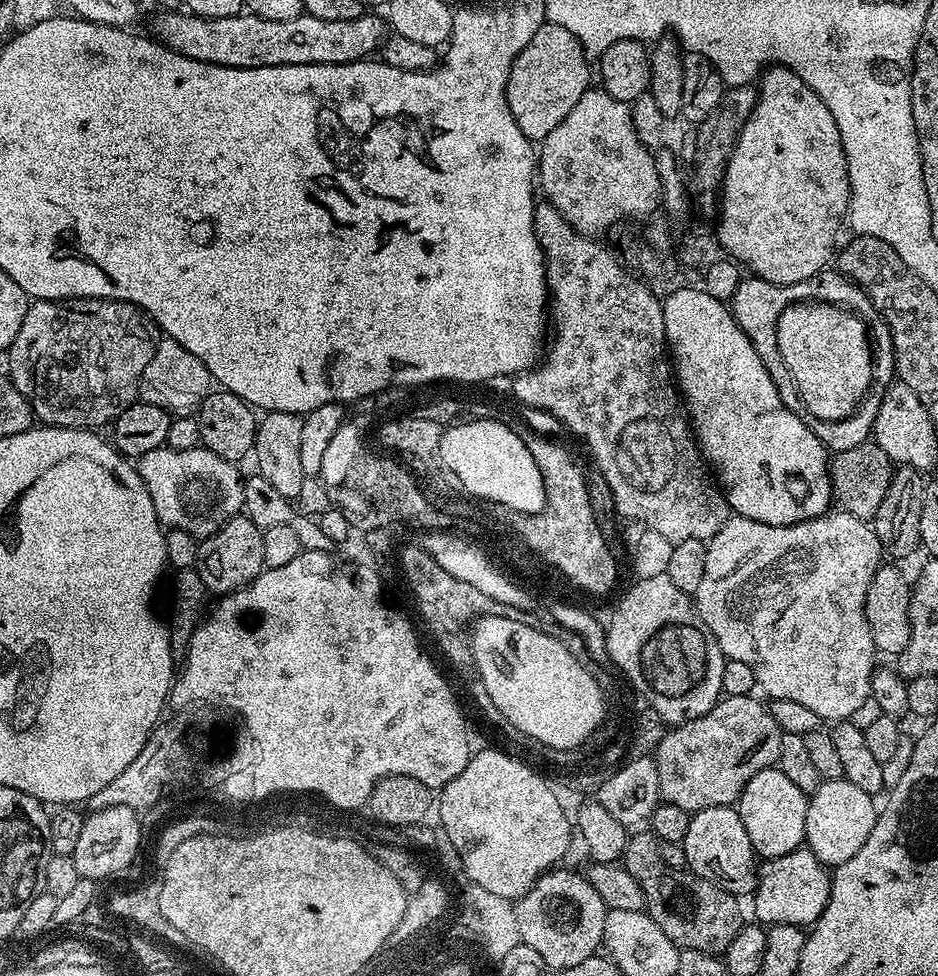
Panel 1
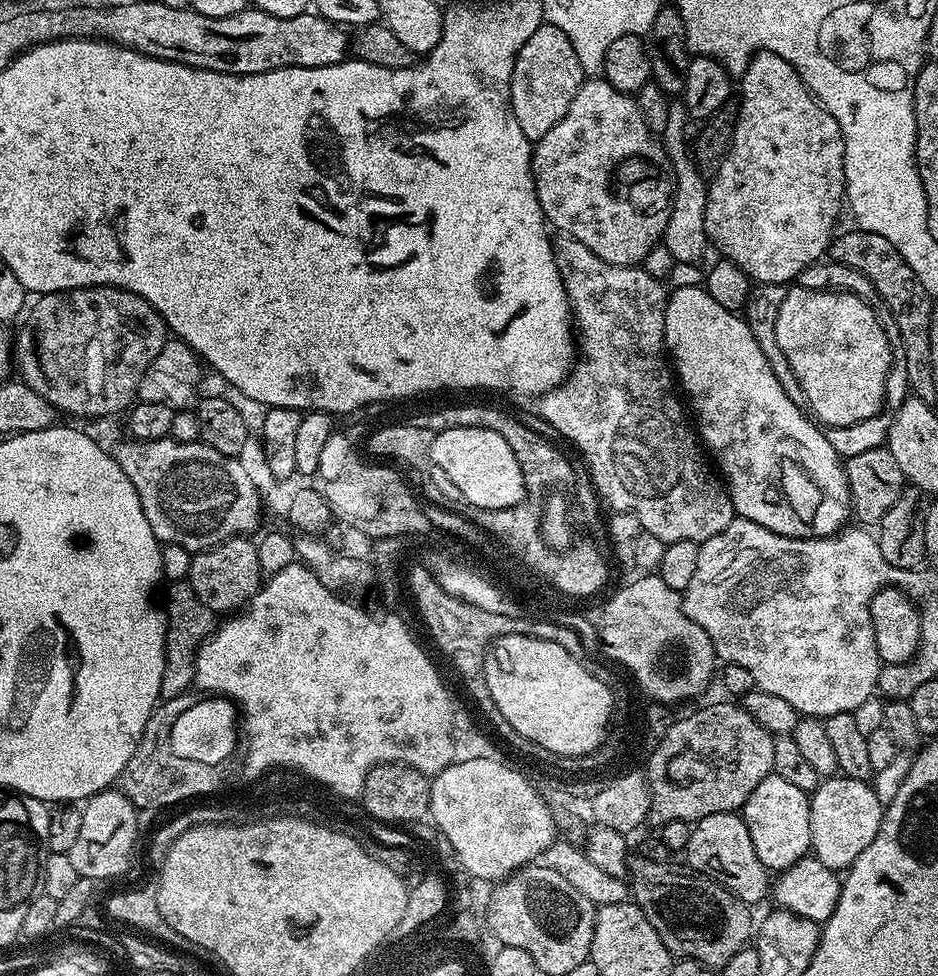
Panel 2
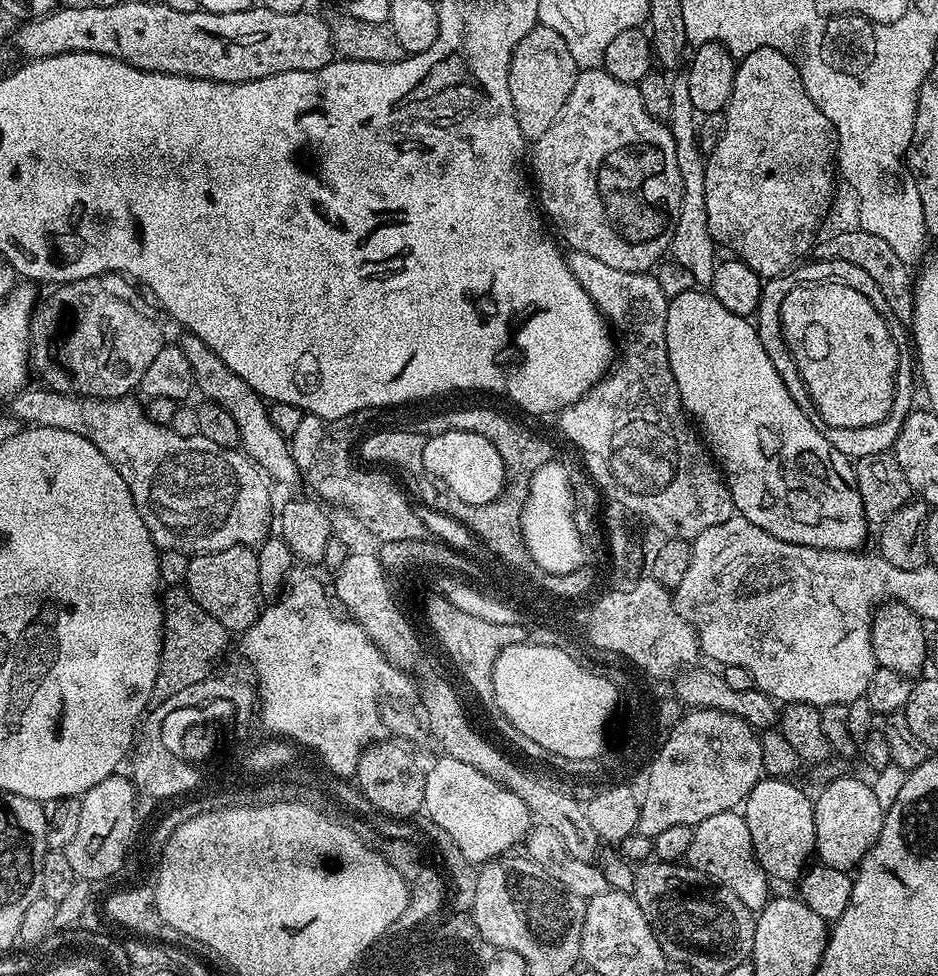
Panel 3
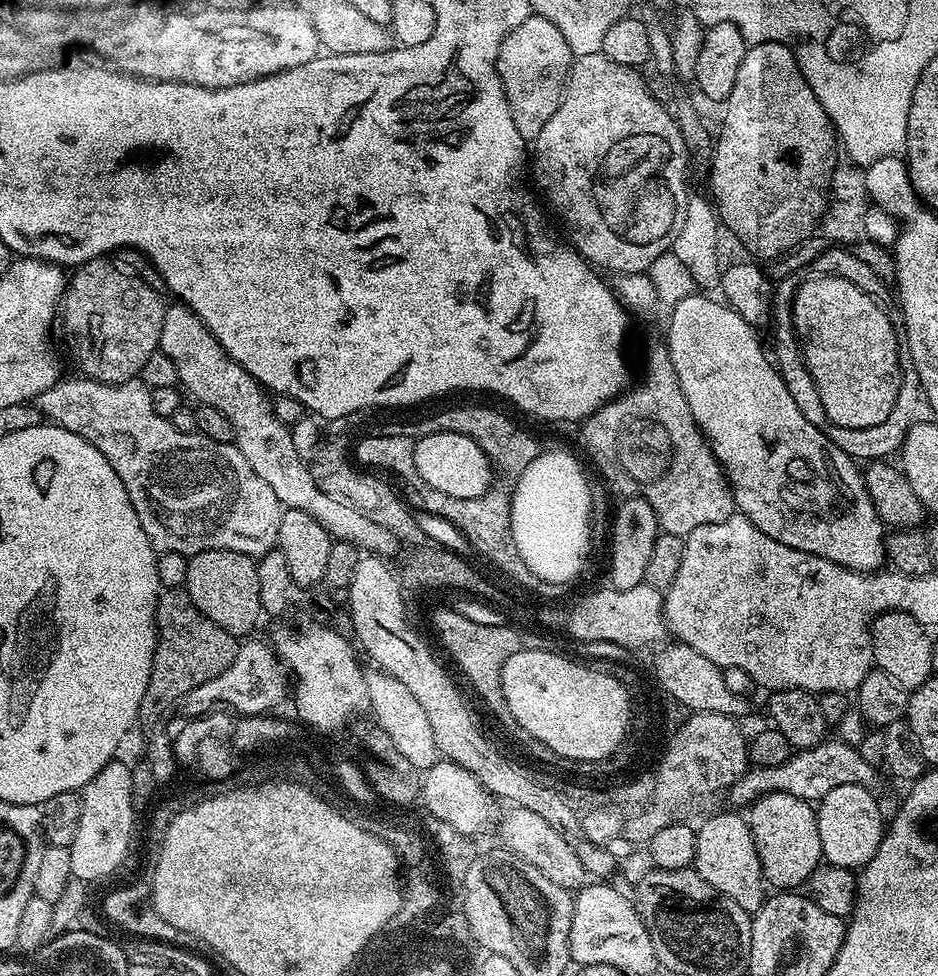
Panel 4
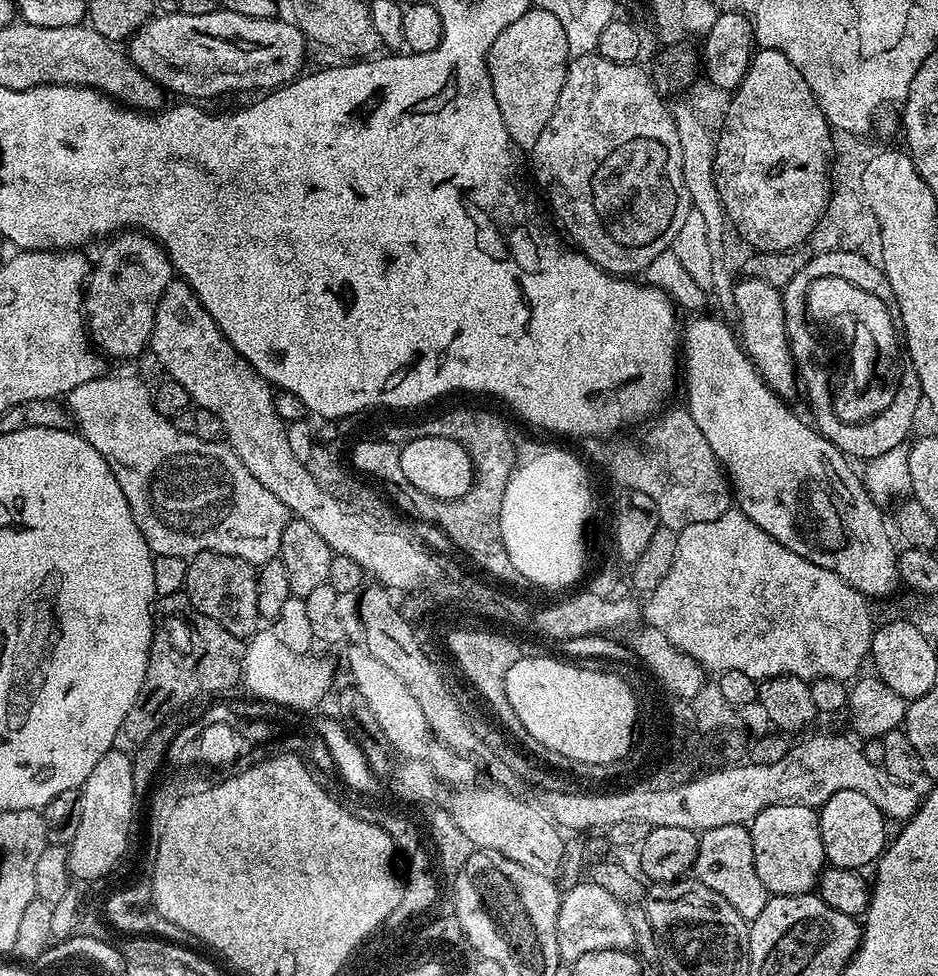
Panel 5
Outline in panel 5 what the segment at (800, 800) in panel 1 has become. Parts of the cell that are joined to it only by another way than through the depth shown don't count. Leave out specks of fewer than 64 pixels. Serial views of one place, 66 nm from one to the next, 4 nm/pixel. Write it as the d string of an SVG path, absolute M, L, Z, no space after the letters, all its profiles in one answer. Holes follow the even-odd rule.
M775 804L766 806L762 814L750 821L752 845L754 846L754 870L762 878L762 886L773 896L807 896L817 887L820 873L826 867L822 834L820 833L820 813L805 804Z

